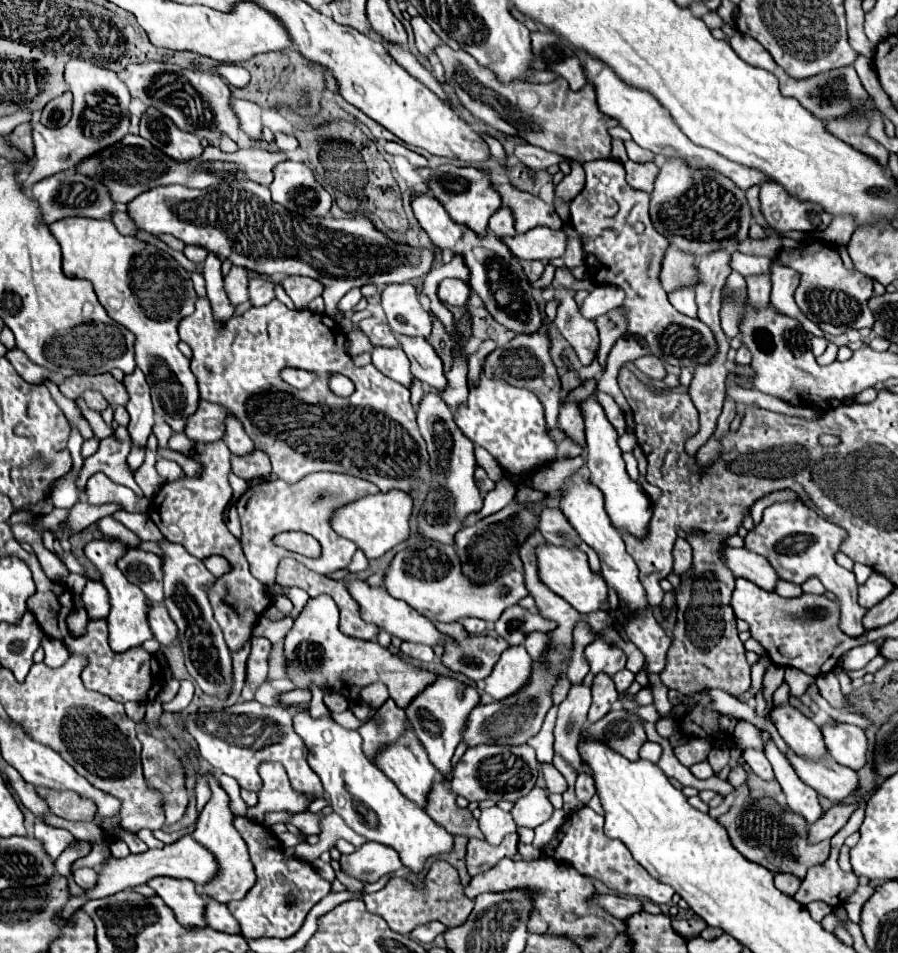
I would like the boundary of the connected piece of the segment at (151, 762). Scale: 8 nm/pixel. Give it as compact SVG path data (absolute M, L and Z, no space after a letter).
M139 732L137 738L143 744L141 762L145 780L149 788L157 790L163 796L165 824L175 824L181 820L189 802L183 780L183 766L163 740L145 732Z

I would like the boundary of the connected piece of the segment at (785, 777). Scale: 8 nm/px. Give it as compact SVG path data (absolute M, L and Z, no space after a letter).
M771 738L765 744L765 756L773 764L775 778L783 788L783 794L787 798L789 808L797 816L805 818L807 824L813 824L823 814L817 792L813 792L813 788L809 788L801 782L801 778L793 772L793 766L787 764L789 760L783 756L783 752L779 752L779 748L775 746L775 742Z

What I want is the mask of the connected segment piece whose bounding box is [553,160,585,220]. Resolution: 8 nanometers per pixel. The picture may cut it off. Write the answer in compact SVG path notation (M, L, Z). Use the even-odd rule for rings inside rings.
M571 162L571 172L555 186L555 208L557 212L561 214L563 220L569 220L569 210L567 210L567 204L571 198L575 198L581 188L585 184L585 172L583 172L583 166L579 162Z

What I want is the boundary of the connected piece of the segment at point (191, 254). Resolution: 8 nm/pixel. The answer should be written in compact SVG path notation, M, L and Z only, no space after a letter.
M185 246L183 254L185 254L185 256L187 256L191 262L201 264L201 262L207 258L207 254L209 254L209 252L205 252L203 248L197 248L197 246Z

